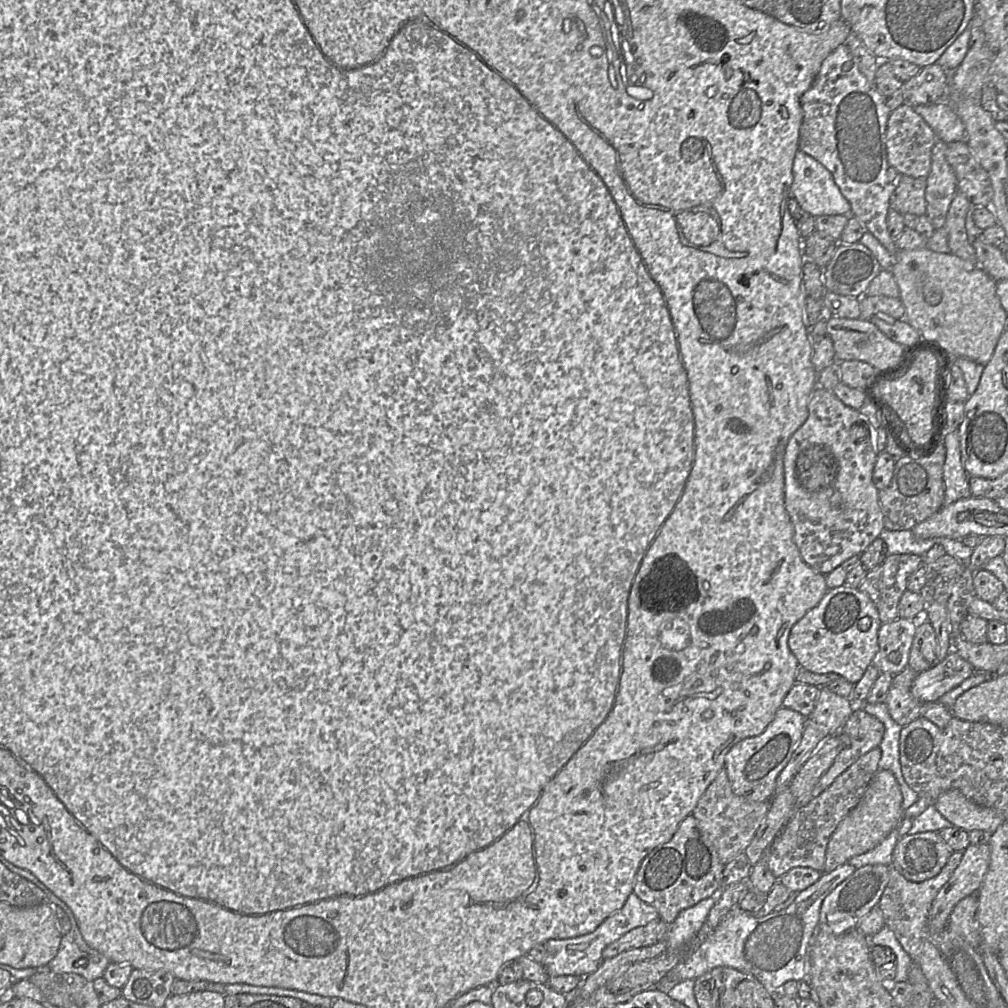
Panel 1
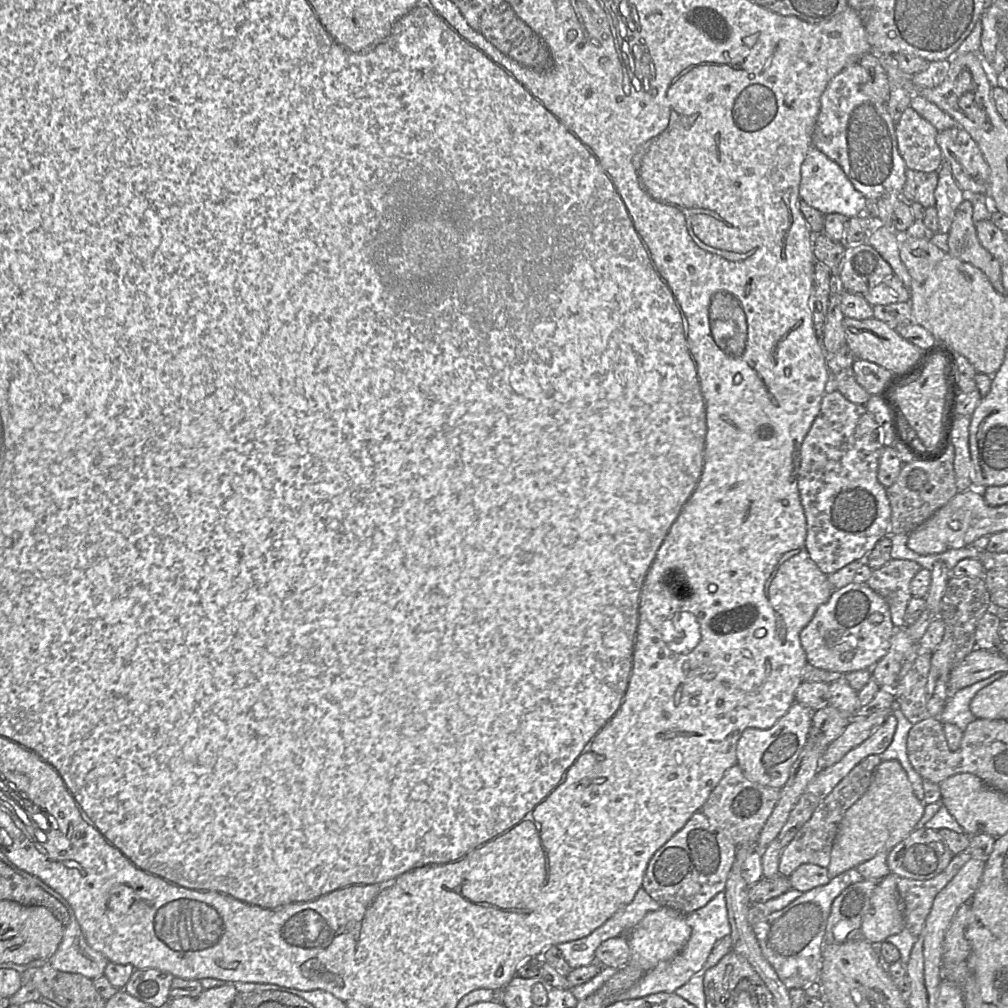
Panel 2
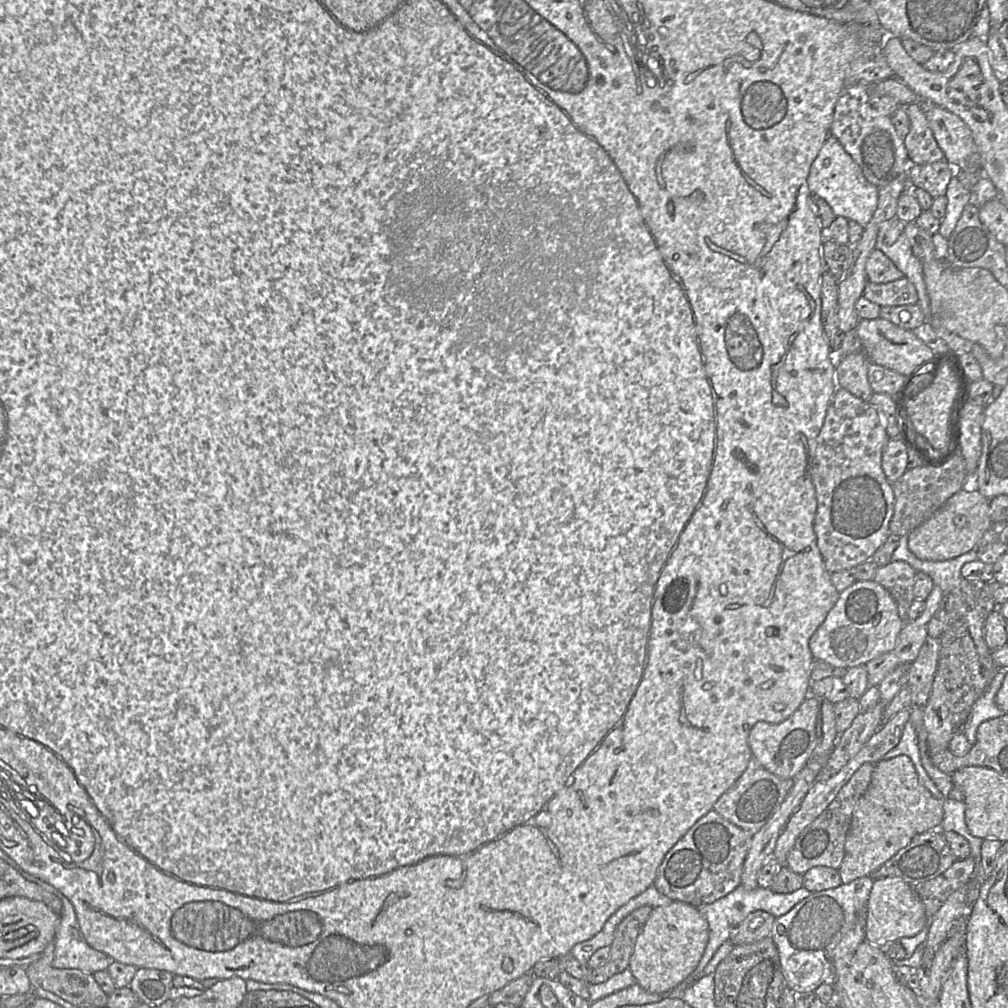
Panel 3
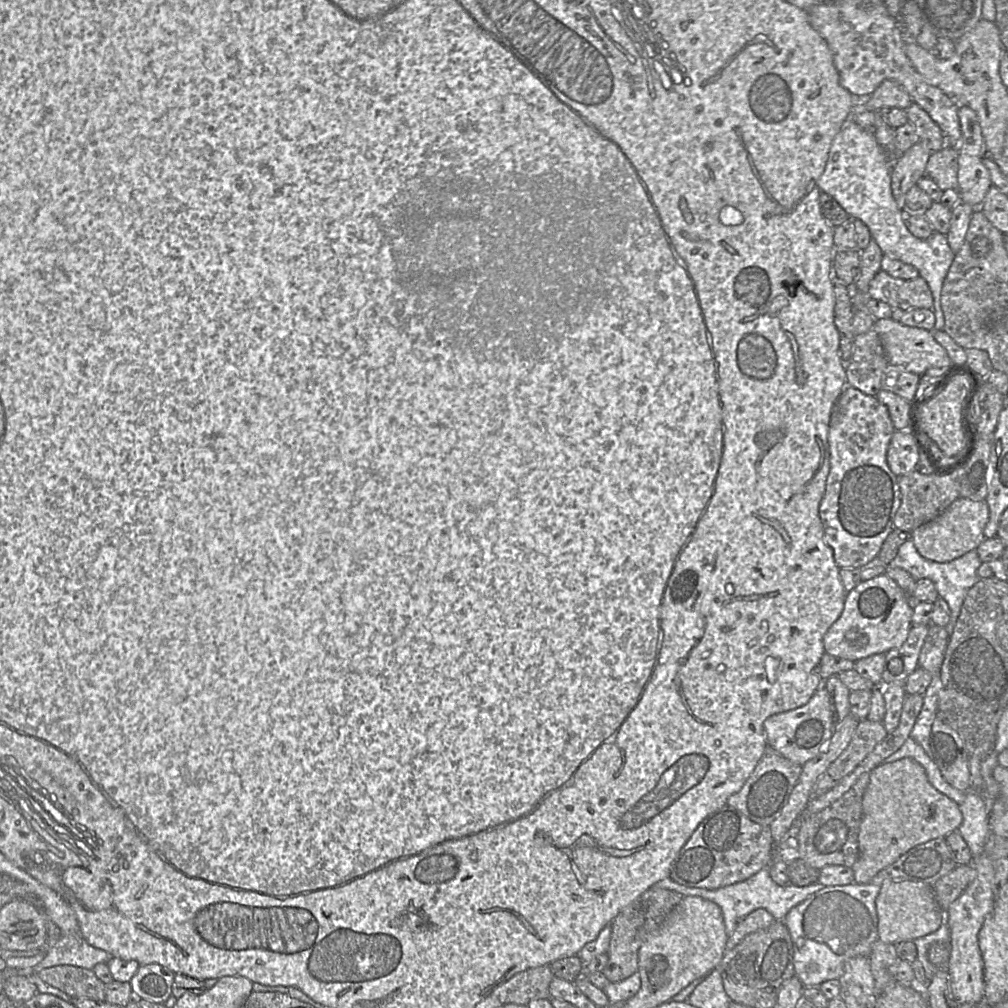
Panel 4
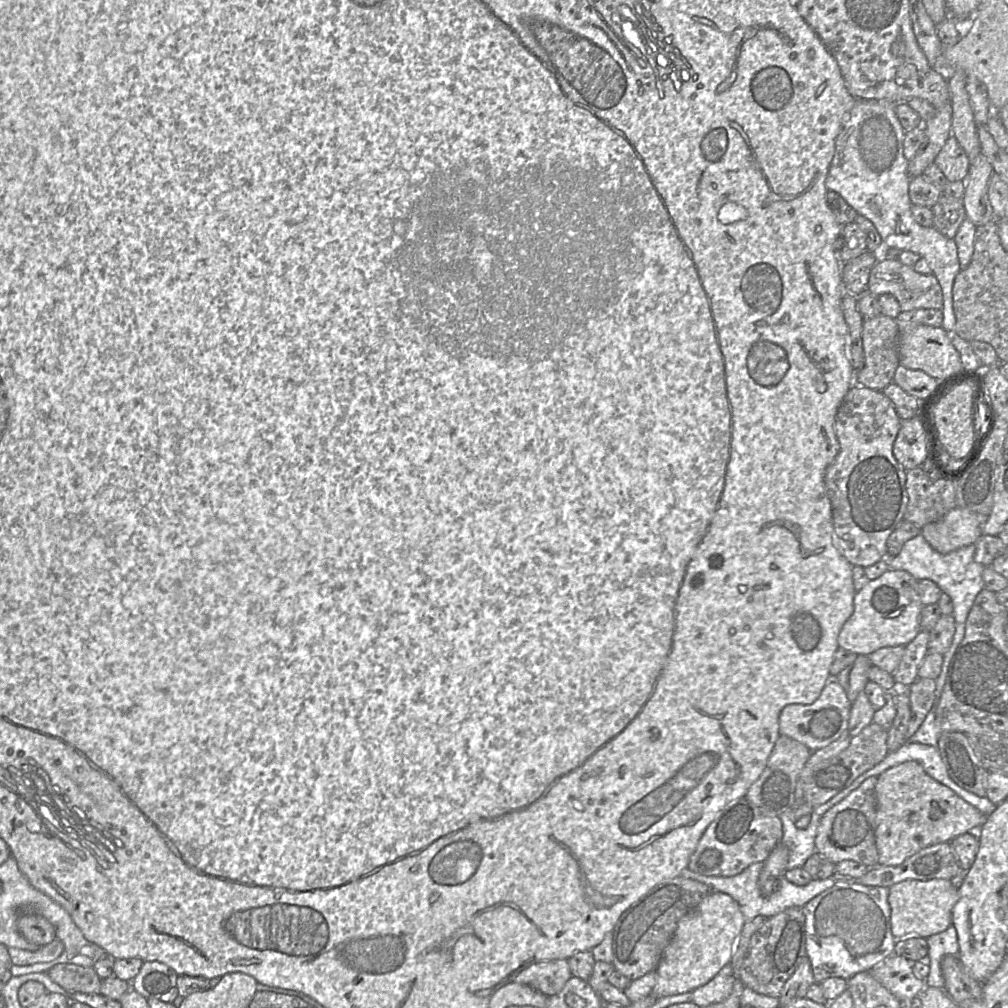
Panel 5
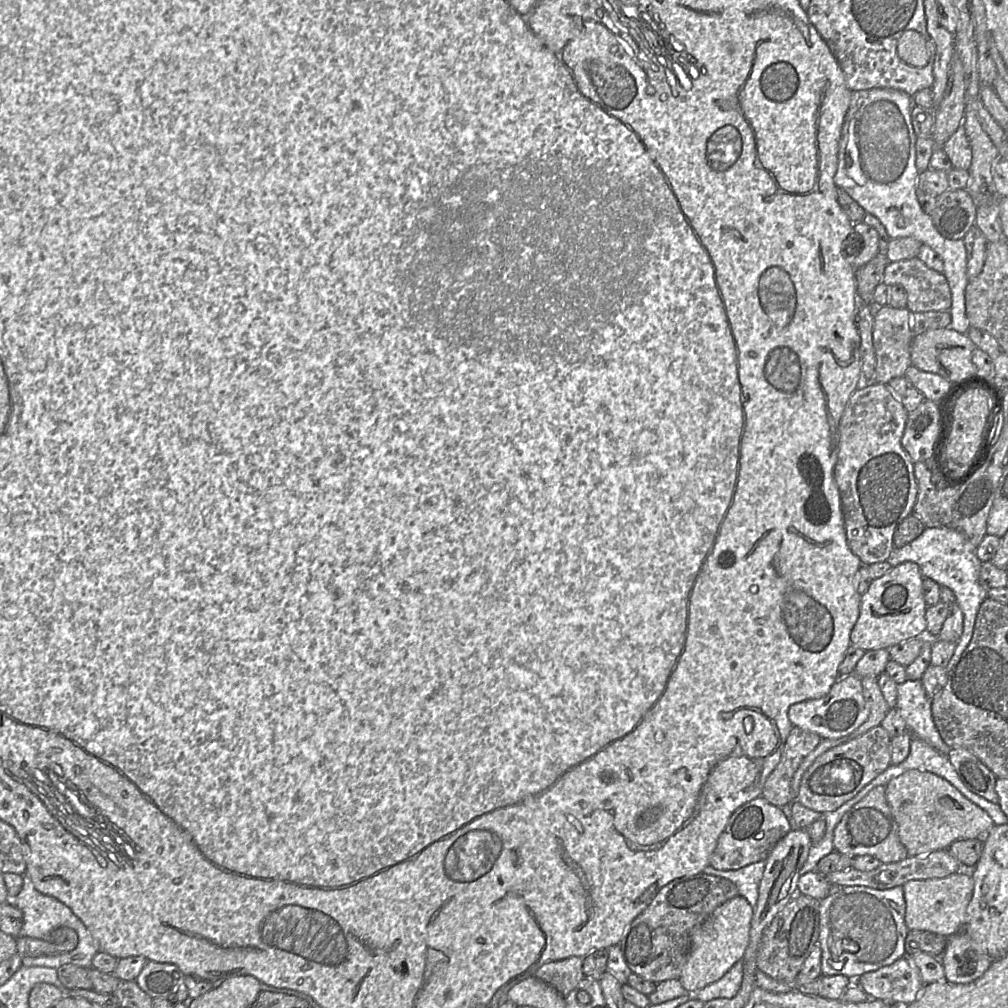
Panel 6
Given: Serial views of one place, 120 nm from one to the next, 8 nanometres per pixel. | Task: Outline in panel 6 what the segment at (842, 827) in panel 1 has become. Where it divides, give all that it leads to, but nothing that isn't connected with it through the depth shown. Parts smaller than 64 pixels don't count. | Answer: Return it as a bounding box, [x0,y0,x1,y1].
[885,770,995,856]

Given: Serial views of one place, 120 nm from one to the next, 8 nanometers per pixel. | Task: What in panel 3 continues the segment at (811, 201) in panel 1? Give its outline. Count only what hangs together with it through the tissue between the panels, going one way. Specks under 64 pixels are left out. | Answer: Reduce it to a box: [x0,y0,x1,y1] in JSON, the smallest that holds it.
[807,135,879,227]

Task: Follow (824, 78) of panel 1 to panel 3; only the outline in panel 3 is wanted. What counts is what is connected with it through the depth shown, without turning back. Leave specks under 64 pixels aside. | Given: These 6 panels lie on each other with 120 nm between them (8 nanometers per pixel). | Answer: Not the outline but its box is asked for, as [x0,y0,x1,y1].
[830,83,910,189]

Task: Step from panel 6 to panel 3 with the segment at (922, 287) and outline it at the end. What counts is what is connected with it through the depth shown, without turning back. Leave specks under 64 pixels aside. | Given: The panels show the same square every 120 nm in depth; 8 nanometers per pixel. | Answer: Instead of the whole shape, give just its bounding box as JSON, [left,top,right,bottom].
[863,277,918,306]

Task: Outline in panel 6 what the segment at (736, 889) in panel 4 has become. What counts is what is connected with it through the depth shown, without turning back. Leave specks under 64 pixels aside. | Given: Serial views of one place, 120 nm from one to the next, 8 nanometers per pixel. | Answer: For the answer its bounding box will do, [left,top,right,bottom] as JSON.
[703,860,766,909]

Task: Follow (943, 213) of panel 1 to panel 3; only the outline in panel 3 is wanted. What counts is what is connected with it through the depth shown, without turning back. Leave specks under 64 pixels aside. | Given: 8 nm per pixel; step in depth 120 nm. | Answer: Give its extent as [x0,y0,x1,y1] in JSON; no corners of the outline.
[939,175,974,239]

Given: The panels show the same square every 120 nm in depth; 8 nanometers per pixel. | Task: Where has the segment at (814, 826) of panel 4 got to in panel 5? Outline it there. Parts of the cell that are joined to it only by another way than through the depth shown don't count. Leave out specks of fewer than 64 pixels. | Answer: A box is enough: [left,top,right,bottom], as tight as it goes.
[816,777,878,868]

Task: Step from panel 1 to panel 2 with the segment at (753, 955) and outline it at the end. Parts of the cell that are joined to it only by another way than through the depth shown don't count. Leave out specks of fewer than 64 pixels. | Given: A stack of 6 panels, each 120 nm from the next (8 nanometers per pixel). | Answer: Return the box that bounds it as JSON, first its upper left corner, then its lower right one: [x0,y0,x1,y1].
[751,869,863,990]

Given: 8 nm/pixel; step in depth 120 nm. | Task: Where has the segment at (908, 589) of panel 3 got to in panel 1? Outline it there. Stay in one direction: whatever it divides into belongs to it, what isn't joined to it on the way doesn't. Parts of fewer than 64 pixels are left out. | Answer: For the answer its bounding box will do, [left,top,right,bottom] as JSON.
[858,554,922,623]

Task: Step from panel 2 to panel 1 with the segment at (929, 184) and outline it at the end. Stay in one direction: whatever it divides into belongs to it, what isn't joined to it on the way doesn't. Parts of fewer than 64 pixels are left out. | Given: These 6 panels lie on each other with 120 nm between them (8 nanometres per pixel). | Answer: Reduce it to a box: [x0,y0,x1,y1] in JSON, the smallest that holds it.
[889,176,927,216]

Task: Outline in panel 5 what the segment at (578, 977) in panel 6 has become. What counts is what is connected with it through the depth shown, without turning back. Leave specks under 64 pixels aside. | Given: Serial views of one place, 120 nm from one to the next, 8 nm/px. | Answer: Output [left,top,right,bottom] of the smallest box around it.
[513,960,572,997]

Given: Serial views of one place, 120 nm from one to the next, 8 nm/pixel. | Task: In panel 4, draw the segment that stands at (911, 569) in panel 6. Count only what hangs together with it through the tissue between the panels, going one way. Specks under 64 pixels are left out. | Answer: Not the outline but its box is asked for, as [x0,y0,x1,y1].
[825,573,913,662]

